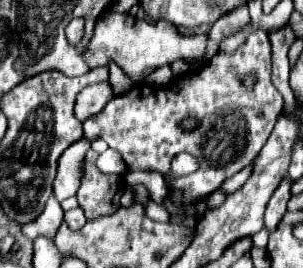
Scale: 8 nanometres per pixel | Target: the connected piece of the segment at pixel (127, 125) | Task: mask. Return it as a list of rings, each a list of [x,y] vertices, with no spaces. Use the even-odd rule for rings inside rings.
[[[259,30],[253,36],[249,36],[249,40],[233,56],[225,56],[219,52],[205,68],[191,74],[183,74],[175,88],[157,90],[149,84],[137,84],[123,96],[115,96],[115,100],[111,100],[99,114],[83,122],[83,138],[87,138],[89,142],[95,142],[99,138],[105,140],[109,148],[121,152],[129,170],[153,170],[163,176],[171,174],[171,160],[179,152],[193,154],[199,160],[199,170],[191,176],[179,176],[171,180],[173,182],[171,192],[181,190],[183,198],[193,202],[213,194],[227,178],[231,178],[245,166],[253,164],[259,150],[267,142],[281,110],[283,110],[283,98],[279,90],[271,84],[271,42],[267,38],[267,32]],[[245,74],[255,74],[255,84],[251,88],[243,86],[241,82]],[[187,116],[199,118],[201,124],[193,132],[185,134],[177,128],[177,124],[181,122],[181,118],[187,118]]]

